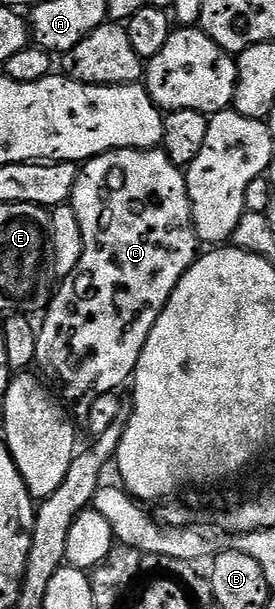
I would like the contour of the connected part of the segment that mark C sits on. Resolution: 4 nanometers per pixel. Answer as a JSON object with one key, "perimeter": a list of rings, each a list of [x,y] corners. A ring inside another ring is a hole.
{"perimeter":[[[124,147],[121,151],[107,151],[104,155],[95,155],[79,168],[76,184],[72,190],[70,205],[78,217],[78,225],[82,225],[84,248],[82,249],[80,263],[76,266],[74,274],[71,277],[65,278],[61,282],[64,283],[61,287],[59,284],[58,290],[53,294],[46,308],[46,314],[43,316],[43,318],[45,317],[44,328],[41,326],[38,331],[36,363],[38,367],[44,370],[45,376],[43,375],[43,378],[69,404],[84,402],[84,404],[87,404],[89,401],[102,397],[106,393],[120,389],[120,386],[124,382],[127,384],[133,378],[136,366],[138,365],[138,357],[150,337],[150,329],[154,329],[154,325],[158,321],[162,309],[170,301],[178,281],[192,268],[193,263],[196,262],[202,244],[196,237],[196,226],[192,220],[192,202],[188,196],[188,181],[185,172],[181,168],[175,167],[169,161],[168,155],[162,149],[135,151],[134,149],[126,149]]]}

